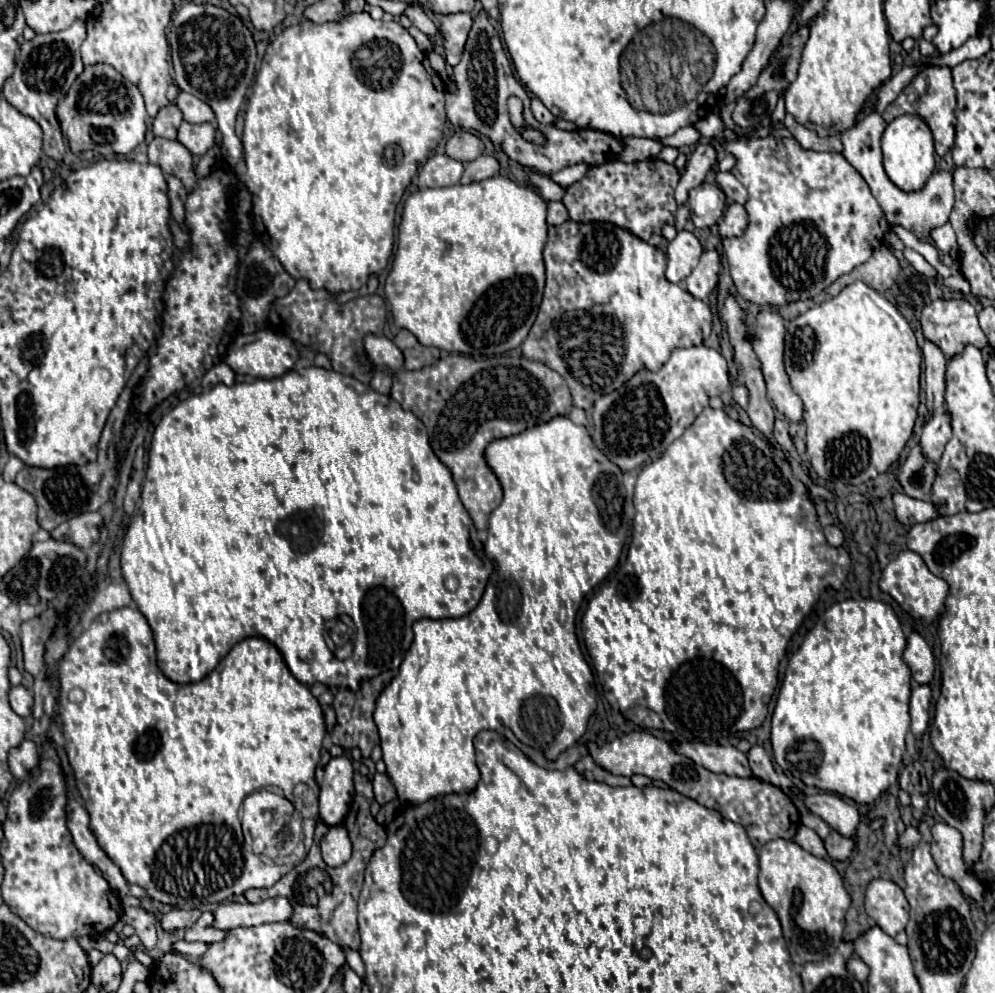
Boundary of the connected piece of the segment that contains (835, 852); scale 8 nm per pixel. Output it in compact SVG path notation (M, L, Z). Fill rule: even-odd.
M832 830L832 834L826 838L824 844L826 844L828 856L830 856L832 860L840 860L840 862L848 860L850 854L852 854L852 850L854 850L854 842L852 842L850 838L840 836L836 830Z

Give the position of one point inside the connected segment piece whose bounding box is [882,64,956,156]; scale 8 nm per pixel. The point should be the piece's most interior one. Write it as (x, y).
(931, 95)

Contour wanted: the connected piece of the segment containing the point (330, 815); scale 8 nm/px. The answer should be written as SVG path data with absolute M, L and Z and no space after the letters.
M346 756L332 758L324 768L324 782L318 796L320 818L328 826L344 820L354 796L354 769Z

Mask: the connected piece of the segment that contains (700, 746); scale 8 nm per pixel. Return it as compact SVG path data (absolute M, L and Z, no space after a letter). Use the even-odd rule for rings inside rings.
M676 740L670 742L670 746L678 754L692 758L696 764L702 764L712 772L752 776L746 754L736 750L734 746L718 746L718 744L704 744L704 742L676 742Z

